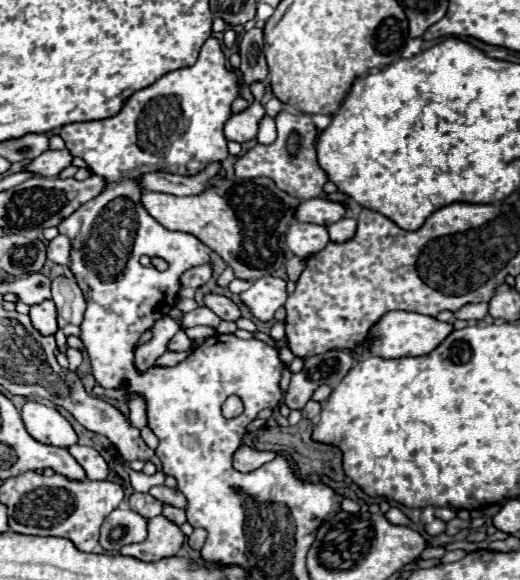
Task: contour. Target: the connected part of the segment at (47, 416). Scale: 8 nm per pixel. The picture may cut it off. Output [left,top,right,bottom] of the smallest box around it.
[21,401,77,449]

